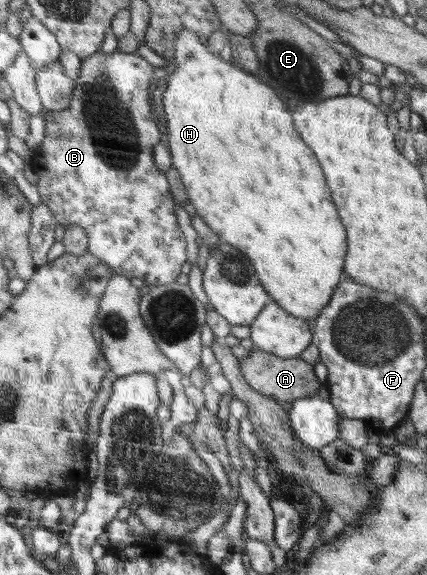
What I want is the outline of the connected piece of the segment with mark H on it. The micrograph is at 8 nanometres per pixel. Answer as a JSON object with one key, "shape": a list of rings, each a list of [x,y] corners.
{"shape":[[[182,30],[175,36],[172,61],[176,69],[171,76],[164,78],[167,88],[162,89],[162,99],[160,99],[159,104],[163,105],[160,108],[161,118],[167,127],[168,136],[167,140],[165,139],[165,144],[169,145],[173,168],[181,176],[183,185],[186,187],[188,199],[195,206],[198,216],[204,219],[205,223],[217,233],[221,240],[225,240],[229,245],[234,245],[248,255],[250,261],[256,266],[261,285],[273,297],[273,302],[284,307],[295,317],[304,320],[315,319],[320,315],[322,309],[330,303],[339,281],[341,281],[343,261],[345,261],[345,253],[347,253],[345,229],[343,229],[343,225],[341,225],[341,221],[337,217],[337,209],[333,205],[331,191],[329,191],[329,187],[325,183],[325,177],[323,177],[323,171],[319,167],[319,161],[315,159],[313,151],[305,145],[297,129],[293,127],[291,113],[287,109],[283,111],[284,100],[279,97],[276,90],[261,80],[257,81],[247,71],[243,71],[239,67],[233,67],[231,63],[221,60],[219,56],[215,56],[211,51],[205,49],[201,39],[192,30]]]}

